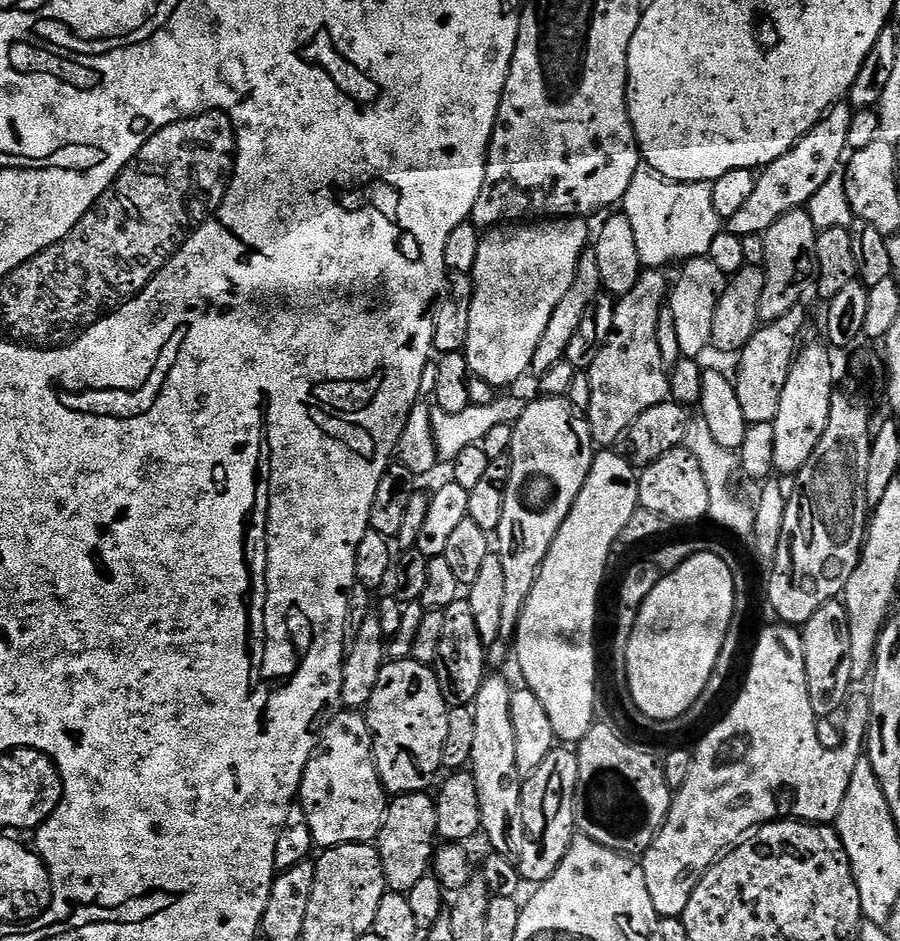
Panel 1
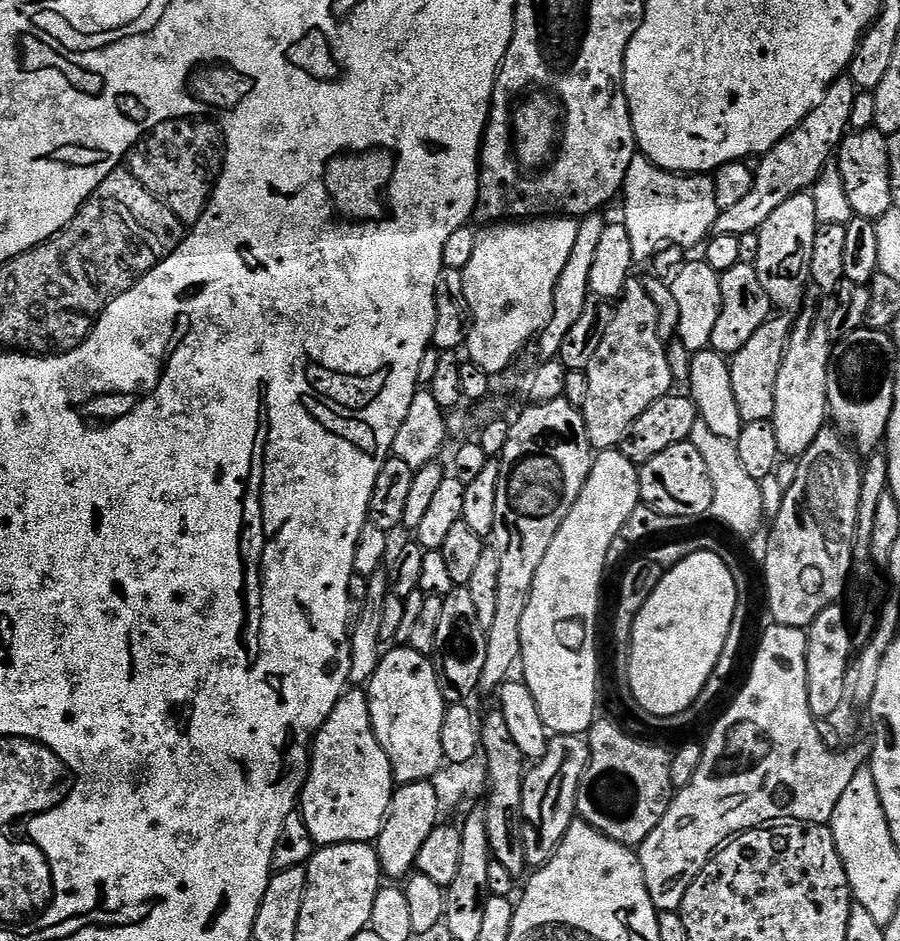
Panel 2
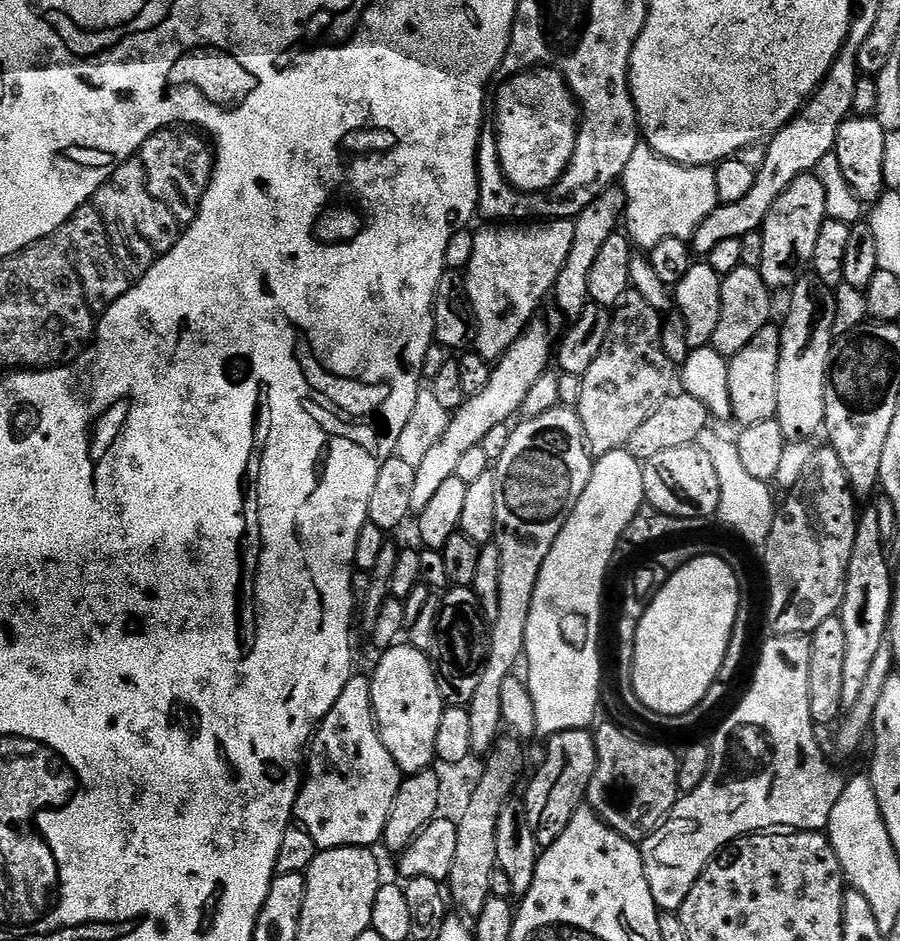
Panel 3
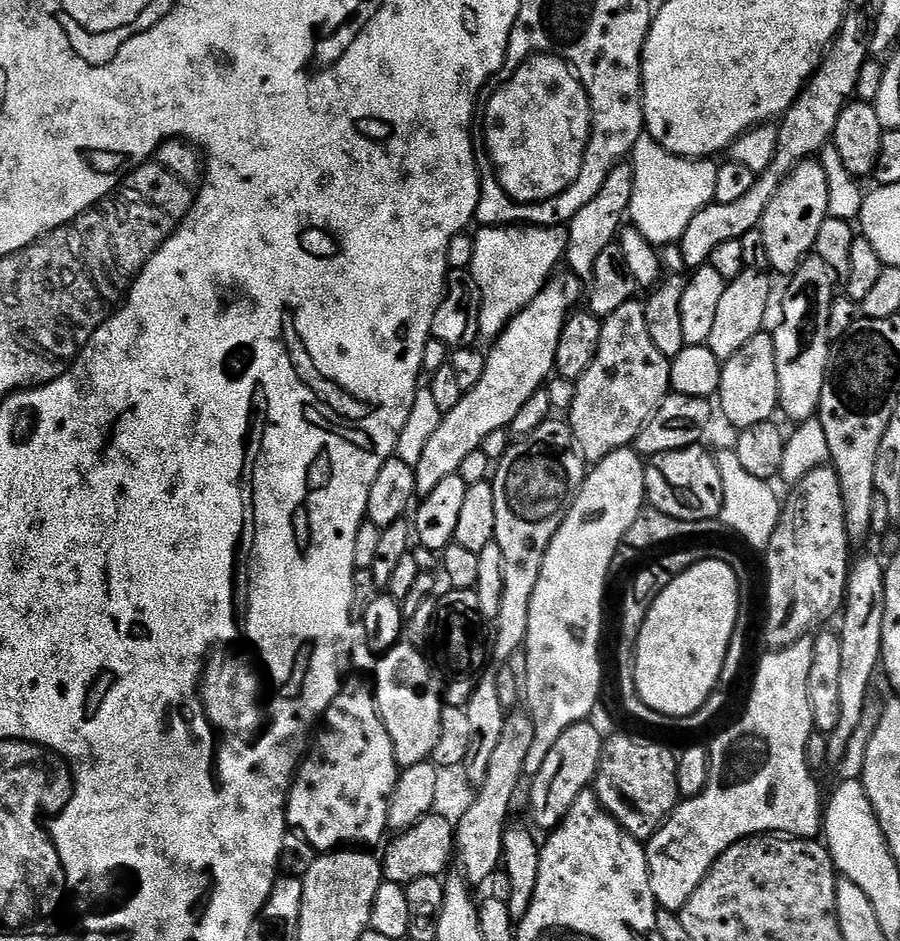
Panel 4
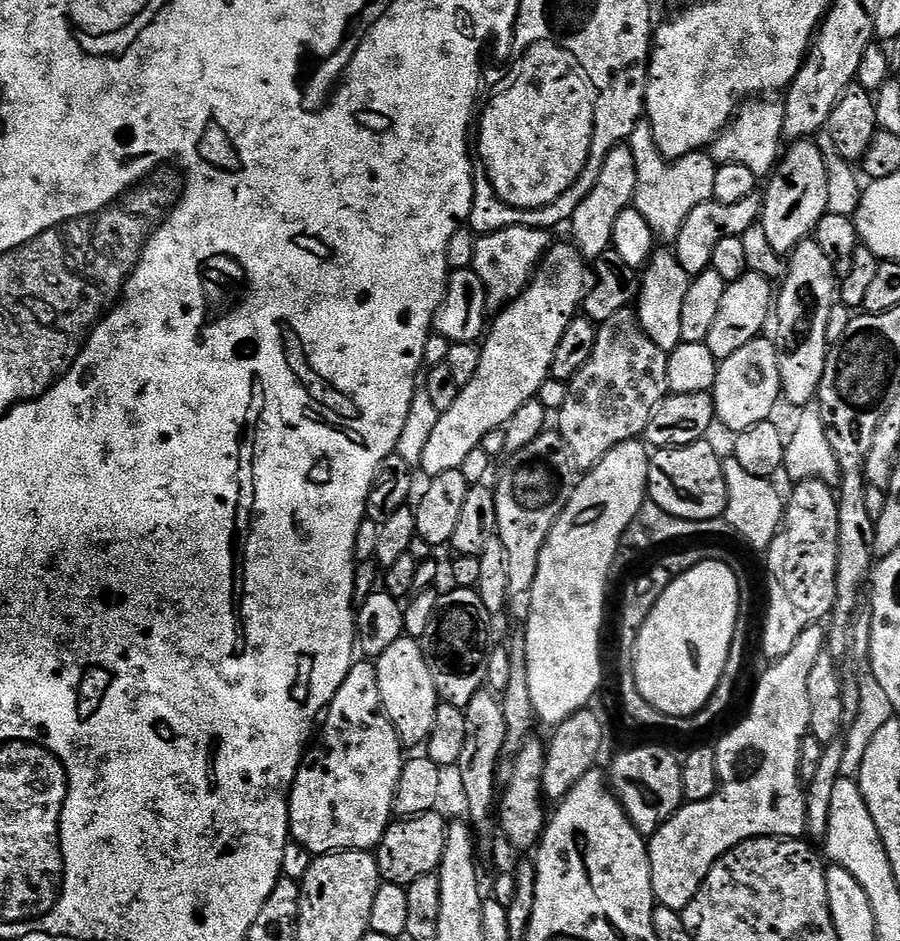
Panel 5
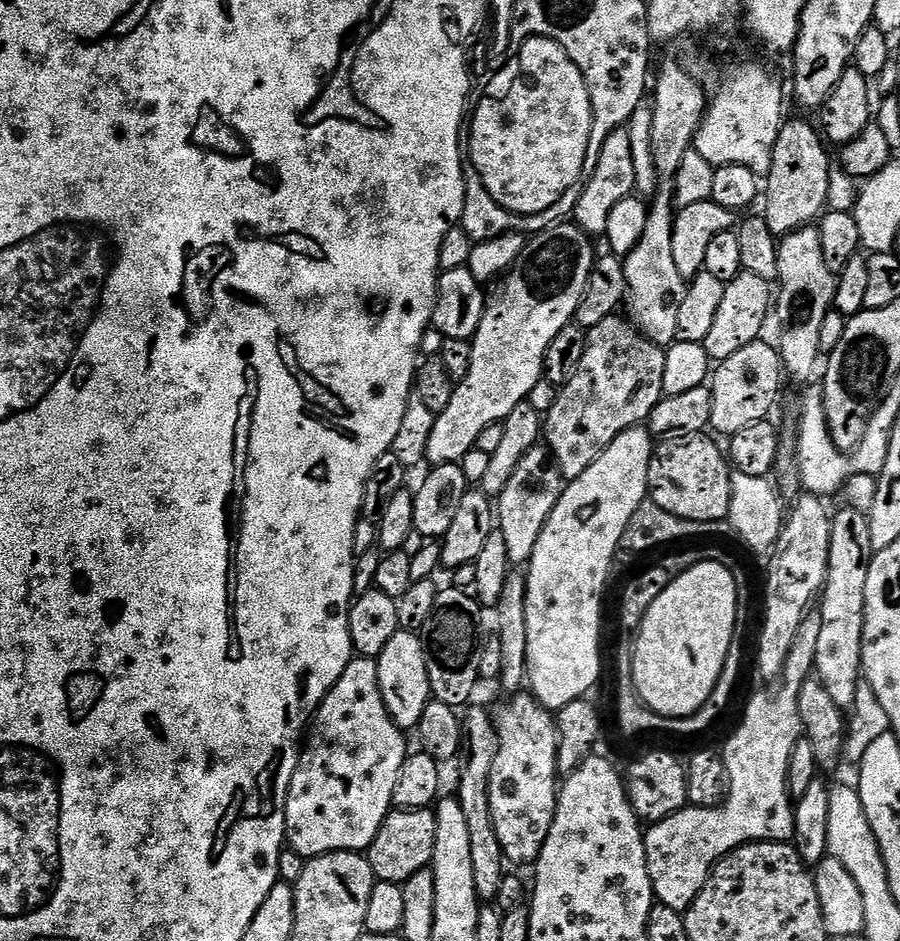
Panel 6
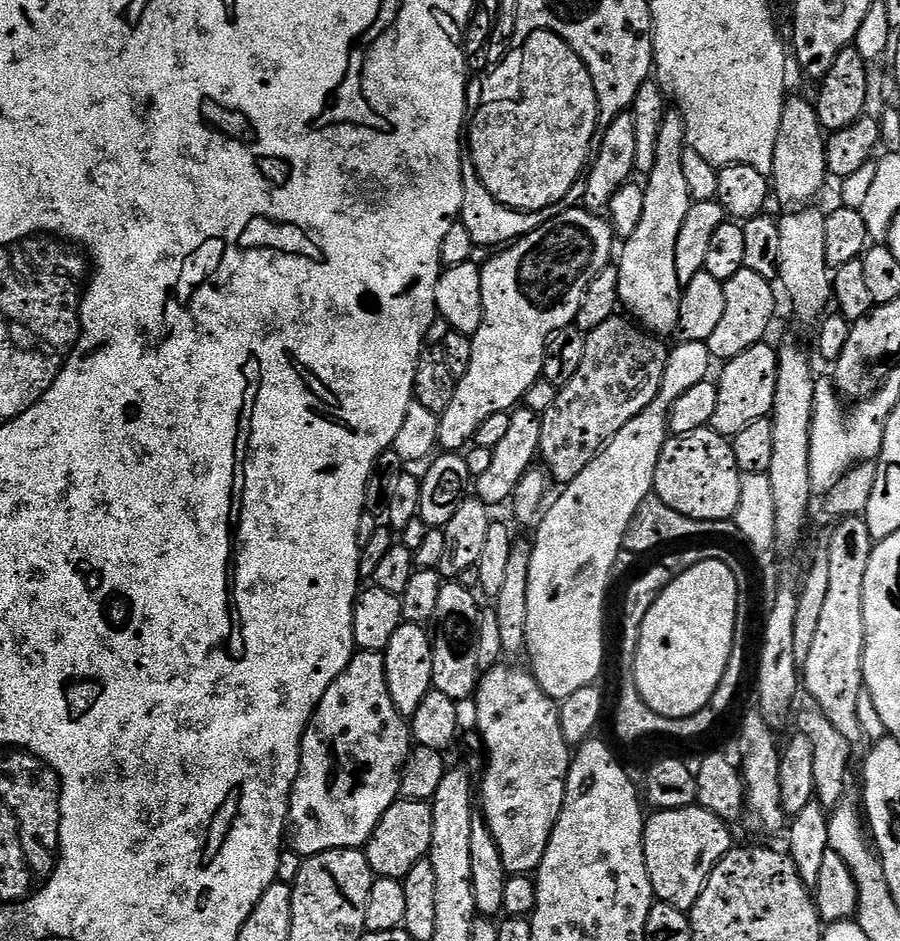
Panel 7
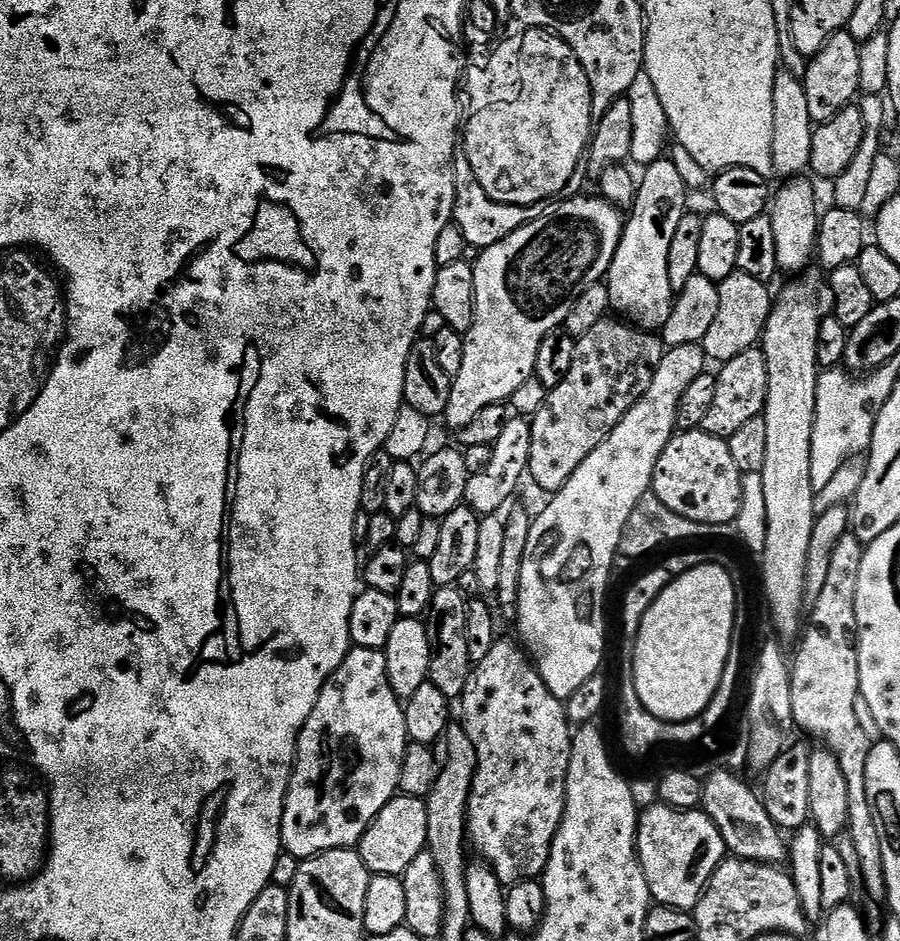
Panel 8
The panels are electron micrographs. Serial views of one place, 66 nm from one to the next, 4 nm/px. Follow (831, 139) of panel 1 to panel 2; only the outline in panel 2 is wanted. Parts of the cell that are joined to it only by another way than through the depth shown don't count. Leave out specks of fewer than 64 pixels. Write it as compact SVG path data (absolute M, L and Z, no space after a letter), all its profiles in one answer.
M851 75L841 76L824 95L820 105L783 142L759 157L757 164L760 165L755 165L756 181L750 194L746 194L746 198L742 198L738 206L721 212L716 220L715 235L730 234L742 237L748 232L759 232L762 225L770 218L770 214L778 210L778 206L782 206L800 192L808 192L816 184L823 168L834 160L840 143L849 135L857 91Z

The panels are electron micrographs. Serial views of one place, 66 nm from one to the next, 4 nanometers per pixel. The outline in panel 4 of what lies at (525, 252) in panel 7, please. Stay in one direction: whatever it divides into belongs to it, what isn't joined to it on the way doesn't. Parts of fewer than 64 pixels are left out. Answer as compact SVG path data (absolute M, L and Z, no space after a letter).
M553 278L544 285L542 291L518 313L502 330L502 334L491 341L484 358L482 378L478 386L464 393L463 398L454 406L454 410L443 413L441 425L430 437L426 450L415 467L416 495L423 498L442 482L442 478L457 475L462 461L471 452L481 451L484 438L494 430L504 430L512 425L518 410L530 402L535 392L545 387L546 381L553 375L558 354L558 338L562 338L564 321L570 315L568 296L564 293L564 284L559 278Z

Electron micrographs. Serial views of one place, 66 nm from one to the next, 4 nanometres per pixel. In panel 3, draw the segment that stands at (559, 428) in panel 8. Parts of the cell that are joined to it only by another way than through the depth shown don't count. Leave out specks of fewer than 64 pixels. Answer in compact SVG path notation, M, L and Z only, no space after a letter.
M633 295L625 299L612 312L610 330L606 334L606 342L594 358L590 370L582 377L582 398L575 408L582 422L584 431L584 443L588 445L588 451L593 457L608 456L611 452L619 452L626 449L627 443L637 432L638 426L650 418L658 409L658 406L667 396L674 392L674 365L670 358L660 349L660 330L662 327L661 313L646 302L645 298Z

